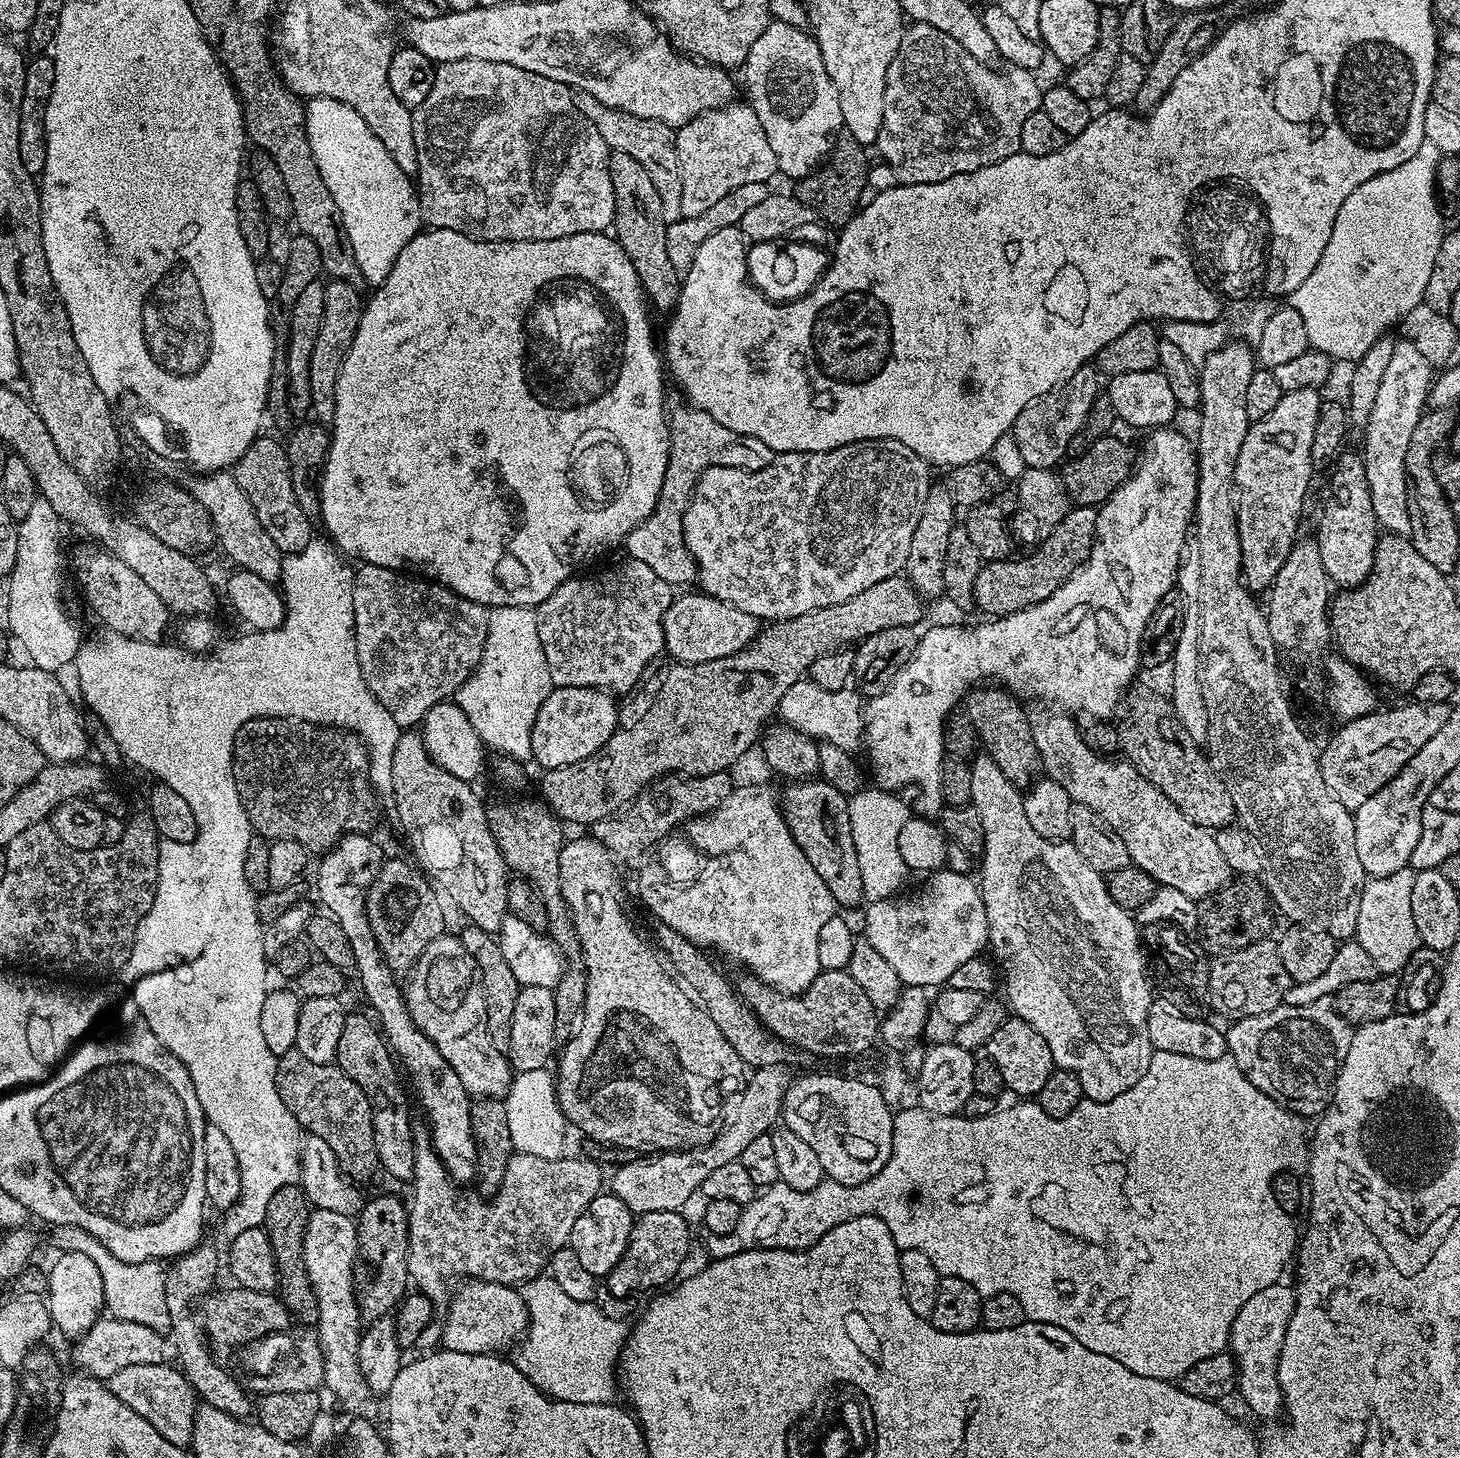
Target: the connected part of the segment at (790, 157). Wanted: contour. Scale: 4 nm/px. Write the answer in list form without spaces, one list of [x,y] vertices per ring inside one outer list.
[[[773,19],[766,30],[758,34],[758,42],[750,46],[750,54],[742,65],[743,72],[744,84],[748,87],[747,99],[754,114],[758,114],[758,122],[762,122],[762,130],[766,130],[766,142],[770,142],[770,150],[774,150],[777,169],[792,180],[808,175],[811,177],[821,167],[830,151],[830,141],[841,131],[844,122],[834,82],[830,82],[830,74],[826,74],[826,66],[815,39],[803,28]]]

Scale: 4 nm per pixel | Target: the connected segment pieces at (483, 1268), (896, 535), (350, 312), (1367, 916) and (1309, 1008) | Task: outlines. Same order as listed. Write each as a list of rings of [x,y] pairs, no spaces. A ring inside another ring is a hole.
[[[417,1131],[414,1136],[414,1170],[410,1187],[412,1187],[412,1204],[408,1213],[408,1241],[412,1243],[412,1271],[416,1276],[424,1276],[424,1284],[432,1288],[432,1264],[436,1268],[464,1268],[464,1278],[473,1281],[487,1280],[494,1284],[518,1286],[523,1282],[535,1279],[549,1267],[557,1249],[568,1244],[568,1235],[576,1216],[568,1216],[568,1208],[583,1210],[590,1206],[595,1196],[601,1195],[600,1168],[592,1160],[568,1160],[561,1158],[538,1158],[525,1152],[516,1152],[508,1159],[504,1167],[504,1176],[499,1187],[491,1193],[492,1200],[471,1200],[468,1196],[460,1196],[440,1155],[432,1148],[432,1141],[427,1131]],[[432,1208],[436,1208],[436,1228],[432,1228]]]
[[[855,440],[853,444],[825,452],[781,452],[773,455],[770,466],[762,466],[762,470],[757,472],[730,466],[710,466],[698,478],[696,489],[684,511],[684,545],[688,547],[692,561],[697,566],[698,584],[704,587],[701,589],[707,595],[745,611],[760,622],[789,620],[819,608],[846,602],[854,598],[854,594],[862,594],[866,586],[874,586],[874,582],[882,582],[904,572],[904,563],[910,554],[910,538],[914,538],[914,526],[918,526],[918,518],[930,487],[928,471],[928,461],[914,454],[910,446],[897,440]]]
[[[329,279],[324,284],[324,313],[318,328],[318,338],[314,340],[314,354],[310,356],[310,398],[312,412],[319,423],[328,426],[332,423],[336,405],[336,383],[344,354],[354,342],[362,311],[362,296],[355,285],[344,280]]]
[[[1411,867],[1389,876],[1373,876],[1360,892],[1354,940],[1374,958],[1377,973],[1398,974],[1406,962],[1410,962],[1410,954],[1422,947],[1418,926],[1414,926],[1414,914],[1410,911],[1410,890],[1414,890],[1415,877],[1416,872]]]
[[[1325,998],[1312,1004],[1286,1004],[1270,1010],[1259,1012],[1256,1016],[1241,1016],[1231,1021],[1232,1029],[1227,1029],[1228,1051],[1230,1059],[1246,1074],[1249,1082],[1258,1090],[1262,1090],[1271,1100],[1278,1102],[1283,1108],[1296,1113],[1301,1118],[1319,1117],[1328,1107],[1332,1099],[1332,1090],[1336,1076],[1340,1073],[1340,1063],[1346,1058],[1346,1050],[1350,1050],[1353,1025],[1346,1023],[1336,1013],[1335,1003]]]

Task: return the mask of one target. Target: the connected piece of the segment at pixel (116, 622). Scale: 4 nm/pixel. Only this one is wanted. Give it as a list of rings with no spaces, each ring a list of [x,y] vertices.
[[[88,543],[73,554],[72,560],[70,556],[70,564],[76,567],[76,580],[89,606],[104,619],[104,626],[109,631],[131,640],[161,643],[163,636],[160,635],[167,630],[170,617],[162,598],[158,598],[158,594],[154,594],[154,590],[150,590],[150,586],[146,586],[146,582],[142,582],[142,578],[138,578],[138,574],[134,574],[134,570],[130,570],[130,566],[126,566],[126,562],[118,559],[113,552],[95,543]]]

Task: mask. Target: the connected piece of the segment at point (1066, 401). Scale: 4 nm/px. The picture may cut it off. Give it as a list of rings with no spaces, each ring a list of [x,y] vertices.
[[[1095,367],[1079,368],[1073,376],[1027,404],[1022,414],[1018,414],[1012,423],[1010,438],[1018,446],[1018,454],[1022,454],[1025,466],[1055,469],[1069,455],[1072,439],[1083,430],[1088,415],[1096,408],[1096,397],[1102,392],[1102,380],[1100,384],[1099,379],[1101,377]]]

